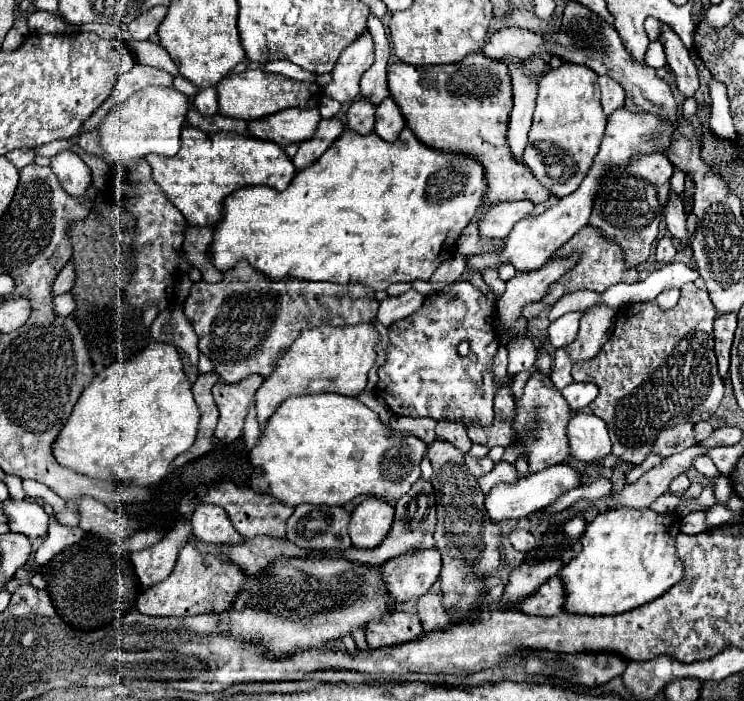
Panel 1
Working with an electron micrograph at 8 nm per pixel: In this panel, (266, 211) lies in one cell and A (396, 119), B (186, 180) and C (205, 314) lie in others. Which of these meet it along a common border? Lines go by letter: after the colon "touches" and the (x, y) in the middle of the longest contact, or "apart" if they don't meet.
A: touches (384, 139)
B: touches (253, 185)
C: touches (297, 278)

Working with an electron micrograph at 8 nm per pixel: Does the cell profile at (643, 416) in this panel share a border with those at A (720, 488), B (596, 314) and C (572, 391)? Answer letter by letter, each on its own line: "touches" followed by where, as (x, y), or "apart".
A: apart
B: touches (606, 340)
C: touches (596, 387)

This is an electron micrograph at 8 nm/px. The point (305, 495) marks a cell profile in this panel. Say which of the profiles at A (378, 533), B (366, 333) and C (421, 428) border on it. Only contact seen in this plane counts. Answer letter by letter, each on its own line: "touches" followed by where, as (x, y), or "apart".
A: touches (382, 499)
B: touches (308, 394)
C: touches (419, 438)

